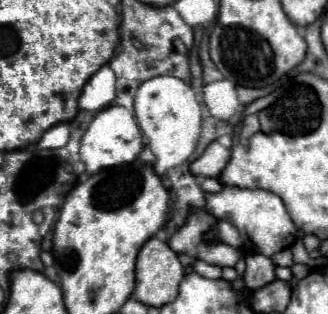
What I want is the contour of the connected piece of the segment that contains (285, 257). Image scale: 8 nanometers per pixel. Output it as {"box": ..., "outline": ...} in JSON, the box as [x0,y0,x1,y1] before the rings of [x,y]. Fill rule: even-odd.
{"box":[271,249,293,267],"outline":[[[290,249],[282,250],[271,257],[275,266],[291,267],[293,255]]]}

